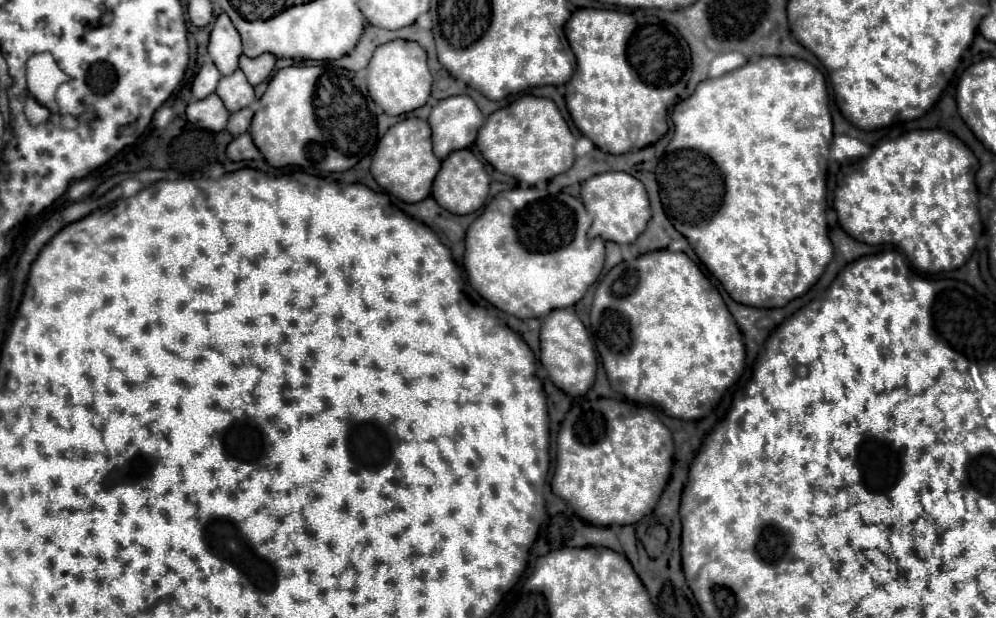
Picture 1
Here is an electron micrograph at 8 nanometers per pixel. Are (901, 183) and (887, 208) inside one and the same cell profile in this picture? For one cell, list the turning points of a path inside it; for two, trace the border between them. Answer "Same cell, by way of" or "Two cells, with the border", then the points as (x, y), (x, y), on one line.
Same cell, by way of (905, 207)

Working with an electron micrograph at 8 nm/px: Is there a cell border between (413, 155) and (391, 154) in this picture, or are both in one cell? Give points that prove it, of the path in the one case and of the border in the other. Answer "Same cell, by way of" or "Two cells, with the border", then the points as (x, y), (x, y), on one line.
Same cell, by way of (397, 152)

